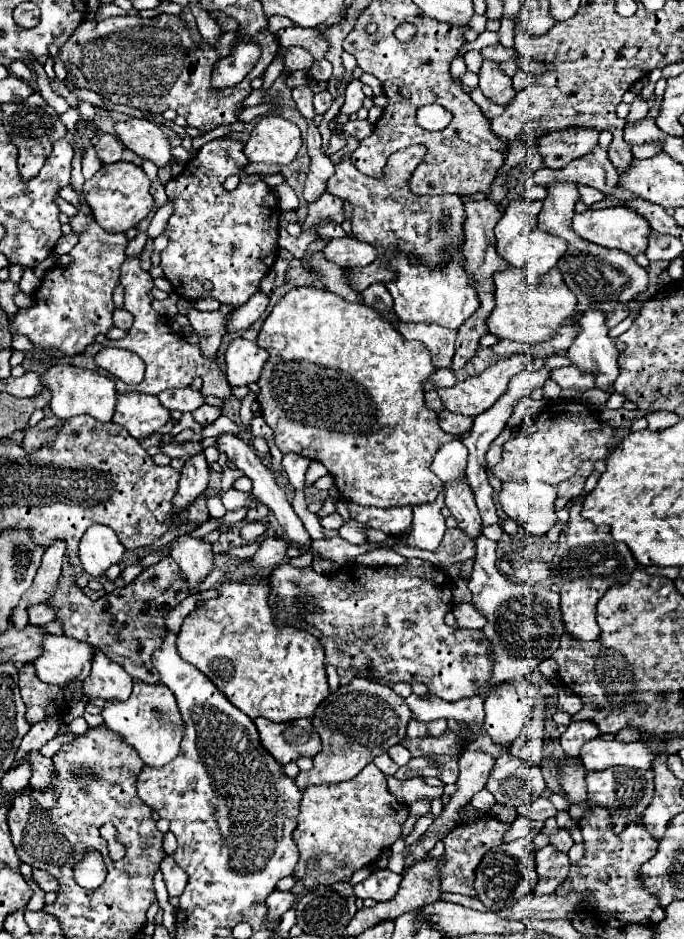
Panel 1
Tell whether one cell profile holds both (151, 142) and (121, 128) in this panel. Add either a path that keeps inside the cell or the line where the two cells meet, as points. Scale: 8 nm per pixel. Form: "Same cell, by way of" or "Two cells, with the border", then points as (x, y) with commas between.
Same cell, by way of (136, 142)

